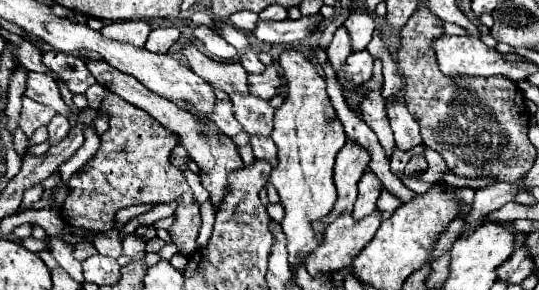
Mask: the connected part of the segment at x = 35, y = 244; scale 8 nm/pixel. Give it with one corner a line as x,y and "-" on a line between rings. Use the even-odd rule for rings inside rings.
48,235
46,239
34,239
34,237
28,237
28,239
24,239
24,241
22,241
22,245
24,245
24,247
28,247
30,251
36,251
36,253
38,253
38,251
42,251
42,249
48,249
50,239
52,239
50,235

